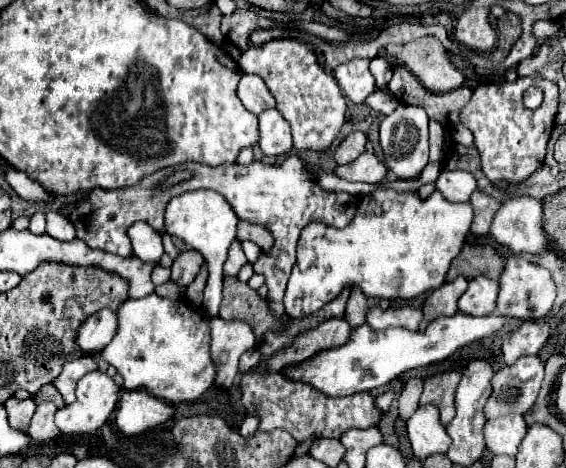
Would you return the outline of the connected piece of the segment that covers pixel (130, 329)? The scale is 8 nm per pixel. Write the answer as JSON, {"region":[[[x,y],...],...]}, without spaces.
{"region":[[[156,293],[120,305],[118,331],[100,357],[124,377],[124,389],[144,389],[168,403],[198,399],[216,379],[210,357],[210,315],[192,309],[186,299],[166,299]]]}

